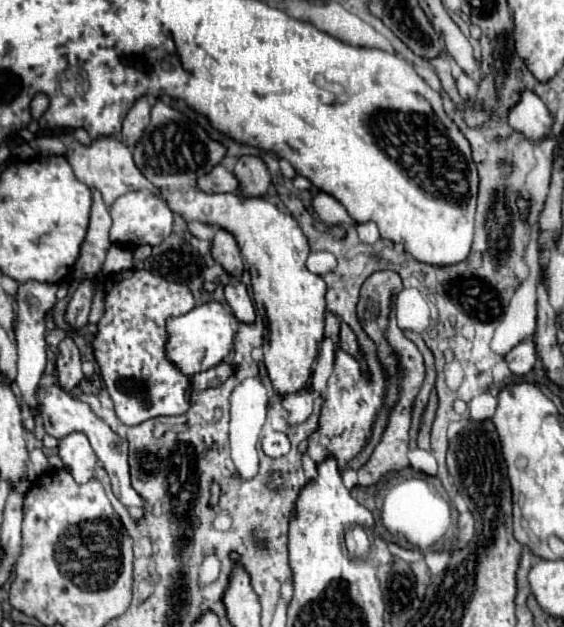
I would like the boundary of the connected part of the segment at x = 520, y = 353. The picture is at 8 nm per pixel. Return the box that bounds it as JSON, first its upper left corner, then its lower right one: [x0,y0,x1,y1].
[505,338,537,376]

